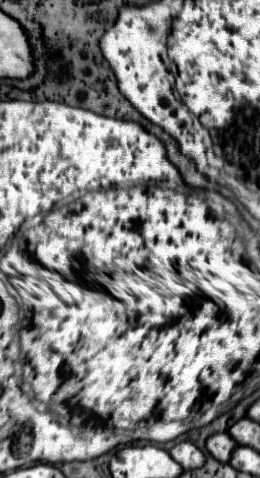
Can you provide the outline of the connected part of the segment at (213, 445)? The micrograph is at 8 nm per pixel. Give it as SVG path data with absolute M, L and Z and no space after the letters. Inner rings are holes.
M214 434L214 436L210 436L208 442L206 442L208 452L210 452L216 460L220 460L220 462L228 462L236 446L238 446L238 442L232 440L230 434Z

